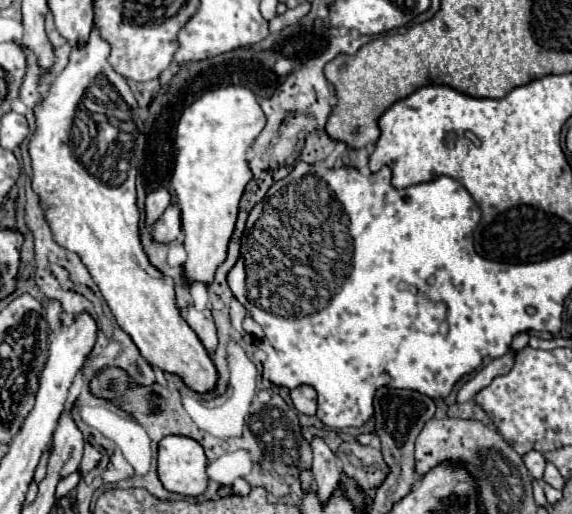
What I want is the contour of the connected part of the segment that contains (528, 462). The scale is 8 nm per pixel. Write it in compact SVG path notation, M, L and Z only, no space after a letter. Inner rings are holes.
M529 451L523 455L523 463L525 467L529 469L529 473L535 477L535 479L541 479L543 477L543 471L545 471L545 459L539 451Z

